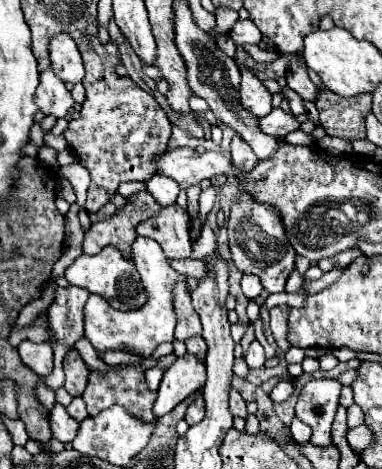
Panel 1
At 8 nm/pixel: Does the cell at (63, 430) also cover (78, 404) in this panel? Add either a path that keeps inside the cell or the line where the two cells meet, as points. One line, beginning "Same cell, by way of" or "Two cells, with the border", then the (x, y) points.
Two cells, with the border (66, 408), (66, 411), (68, 411), (68, 413), (74, 419), (76, 419), (76, 421), (80, 422)

